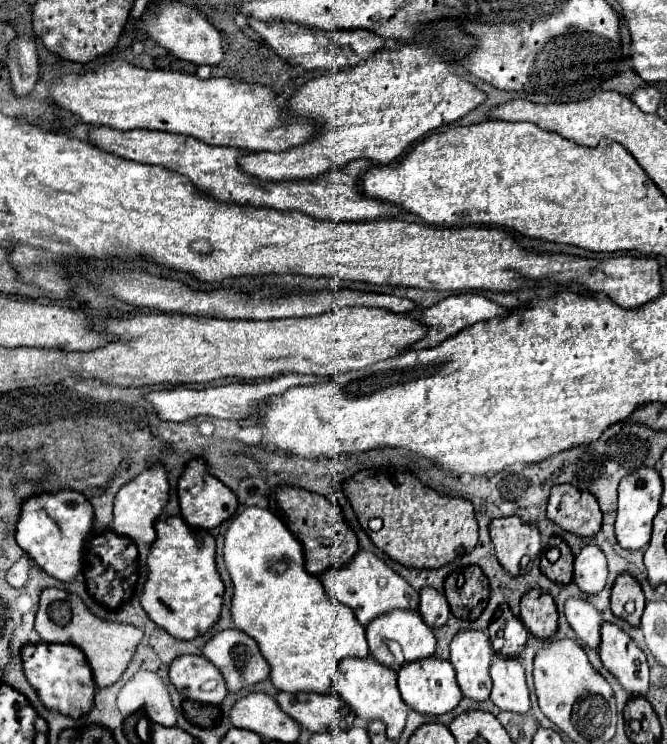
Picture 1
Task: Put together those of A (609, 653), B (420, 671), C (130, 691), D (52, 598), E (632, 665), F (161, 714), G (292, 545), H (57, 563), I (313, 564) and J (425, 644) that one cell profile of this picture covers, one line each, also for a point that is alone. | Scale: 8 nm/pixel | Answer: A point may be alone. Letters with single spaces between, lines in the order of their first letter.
A E
B
C F
D
G
H
I
J

